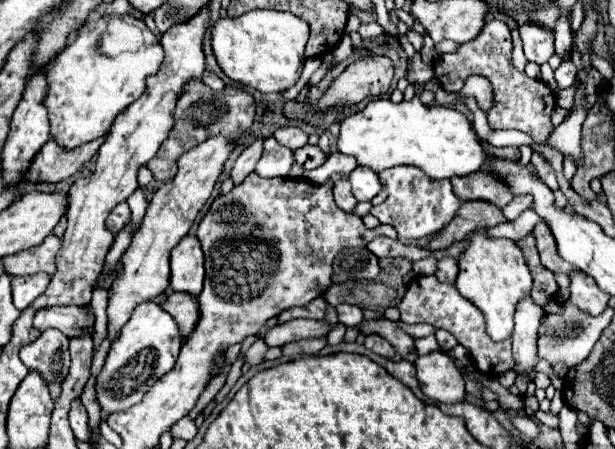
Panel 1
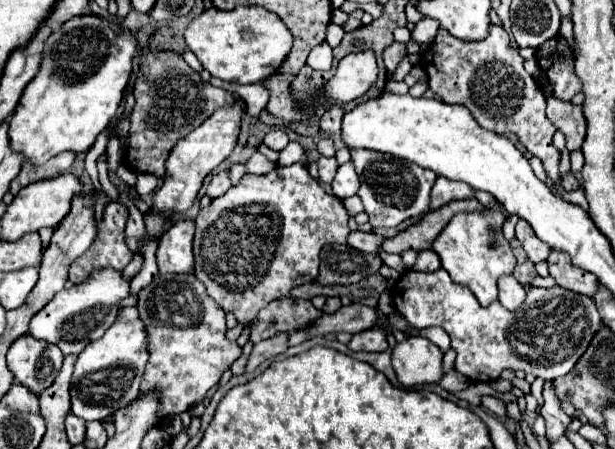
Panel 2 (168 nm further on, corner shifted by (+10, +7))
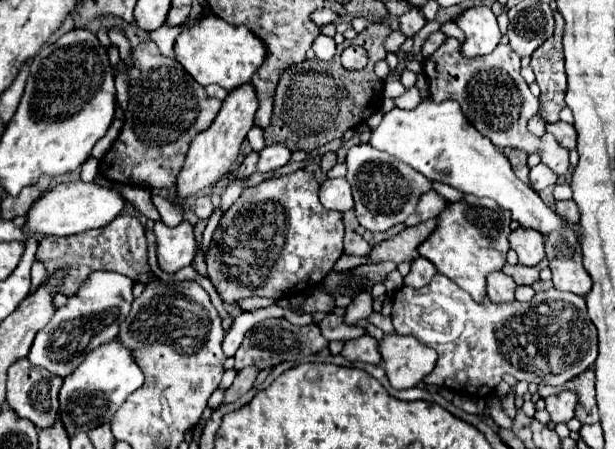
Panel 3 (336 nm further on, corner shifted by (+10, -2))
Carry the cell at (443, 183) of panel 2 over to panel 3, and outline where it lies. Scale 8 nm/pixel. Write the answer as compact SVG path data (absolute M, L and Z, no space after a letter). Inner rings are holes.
M427 191L421 199L419 199L419 205L417 205L417 211L413 211L413 215L409 215L409 219L405 219L405 225L407 227L413 227L417 223L423 223L427 219L433 219L437 217L443 209L445 209L447 201L437 195L435 191Z

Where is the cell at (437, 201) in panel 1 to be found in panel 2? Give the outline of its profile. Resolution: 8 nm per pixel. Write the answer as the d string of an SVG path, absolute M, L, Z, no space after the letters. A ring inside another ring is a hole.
M351 150L351 162L355 164L355 170L361 178L361 188L357 194L363 200L365 212L369 214L369 222L373 228L399 226L407 218L431 212L429 194L437 180L437 174L433 174L431 170L411 164L409 160L395 158L391 154L379 154L371 150Z

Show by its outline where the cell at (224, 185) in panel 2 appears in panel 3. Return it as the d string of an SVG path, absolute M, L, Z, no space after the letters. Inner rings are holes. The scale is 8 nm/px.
M199 197L195 201L195 213L199 219L207 219L213 213L213 205L211 205L211 197Z

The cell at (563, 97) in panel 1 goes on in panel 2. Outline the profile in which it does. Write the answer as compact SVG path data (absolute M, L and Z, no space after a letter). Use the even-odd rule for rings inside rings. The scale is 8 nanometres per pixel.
M555 36L537 50L537 62L551 82L555 82L553 94L561 100L571 100L581 92L581 80L573 74L573 52L563 36Z

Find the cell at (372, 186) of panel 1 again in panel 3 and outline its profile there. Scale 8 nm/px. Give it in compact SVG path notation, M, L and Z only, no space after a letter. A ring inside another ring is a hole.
M325 179L325 183L319 189L319 199L327 209L333 211L345 213L353 209L353 197L347 179Z

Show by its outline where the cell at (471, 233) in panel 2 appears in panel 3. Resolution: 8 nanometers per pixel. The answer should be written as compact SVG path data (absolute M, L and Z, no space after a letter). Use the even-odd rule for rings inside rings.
M463 195L461 201L447 203L445 211L437 215L437 227L421 243L419 255L429 259L437 271L451 281L455 281L463 291L467 291L475 301L485 297L485 277L491 271L501 271L505 255L509 251L509 229L511 215L499 207L493 199L481 199L475 195Z

